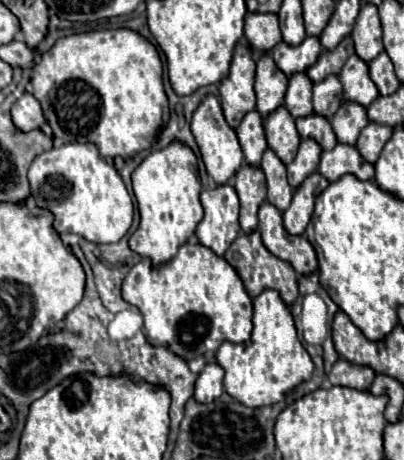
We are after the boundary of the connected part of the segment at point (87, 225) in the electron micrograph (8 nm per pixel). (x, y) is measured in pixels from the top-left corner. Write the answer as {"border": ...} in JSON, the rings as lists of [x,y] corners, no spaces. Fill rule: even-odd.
{"border":[[[66,143],[66,145],[62,145],[62,147],[54,147],[54,149],[50,149],[50,151],[38,155],[38,157],[32,161],[30,169],[28,169],[28,181],[30,181],[30,191],[32,191],[32,197],[34,197],[36,205],[38,205],[40,209],[48,209],[48,211],[54,215],[54,229],[56,229],[58,233],[76,233],[76,235],[82,235],[86,241],[92,241],[92,243],[98,243],[98,245],[100,245],[100,243],[116,243],[116,241],[120,241],[120,239],[126,235],[126,231],[130,229],[130,225],[132,225],[132,213],[134,213],[132,197],[128,195],[126,185],[124,185],[122,177],[118,175],[118,171],[114,169],[114,165],[106,163],[106,161],[98,155],[96,145],[92,145],[92,143]]]}

